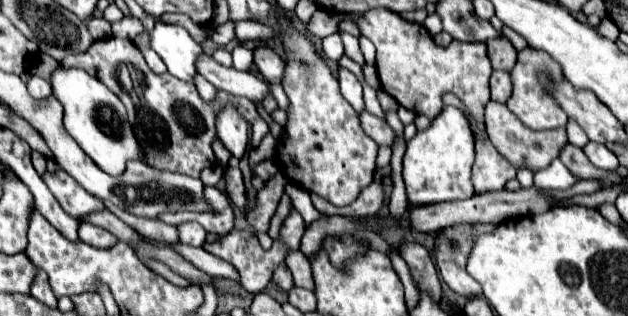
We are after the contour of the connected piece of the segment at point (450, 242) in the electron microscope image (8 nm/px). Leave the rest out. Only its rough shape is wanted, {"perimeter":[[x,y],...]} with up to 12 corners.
{"perimeter":[[458,224],[442,230],[436,266],[466,298],[482,288],[466,272],[474,238],[496,224]]}

